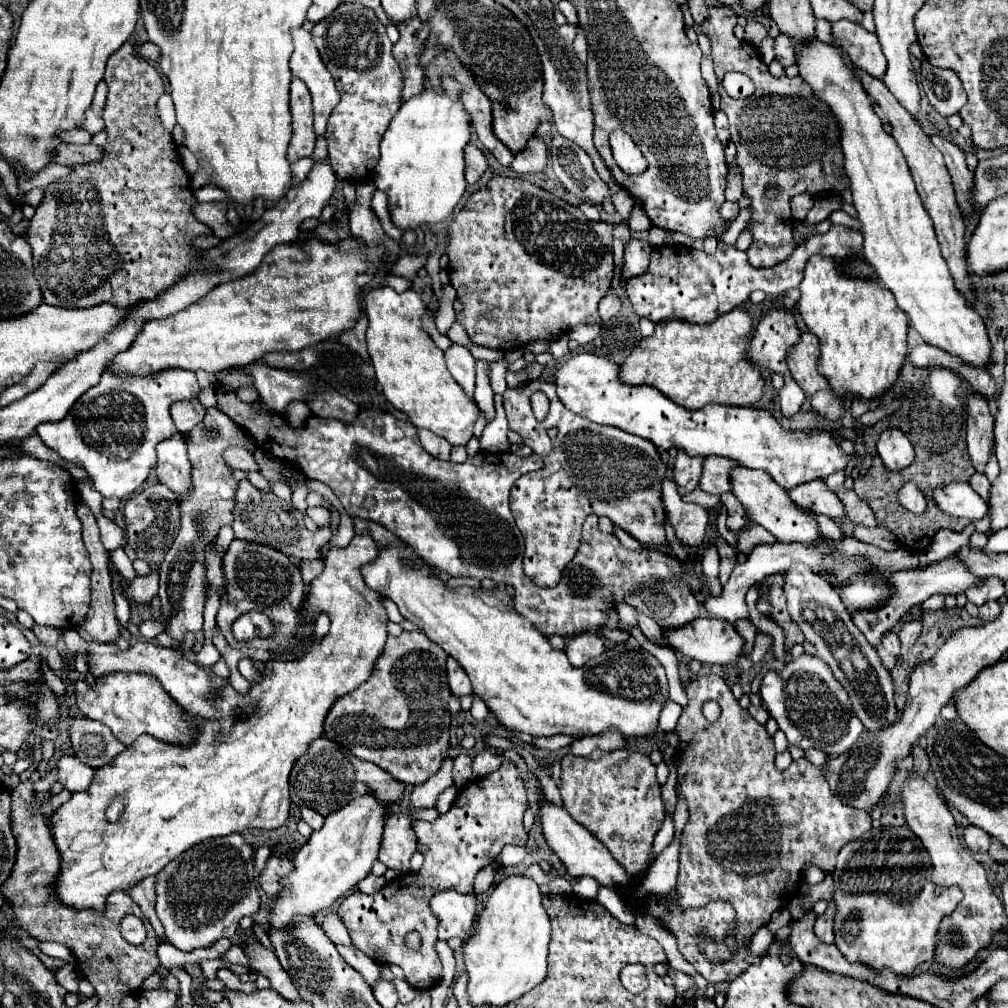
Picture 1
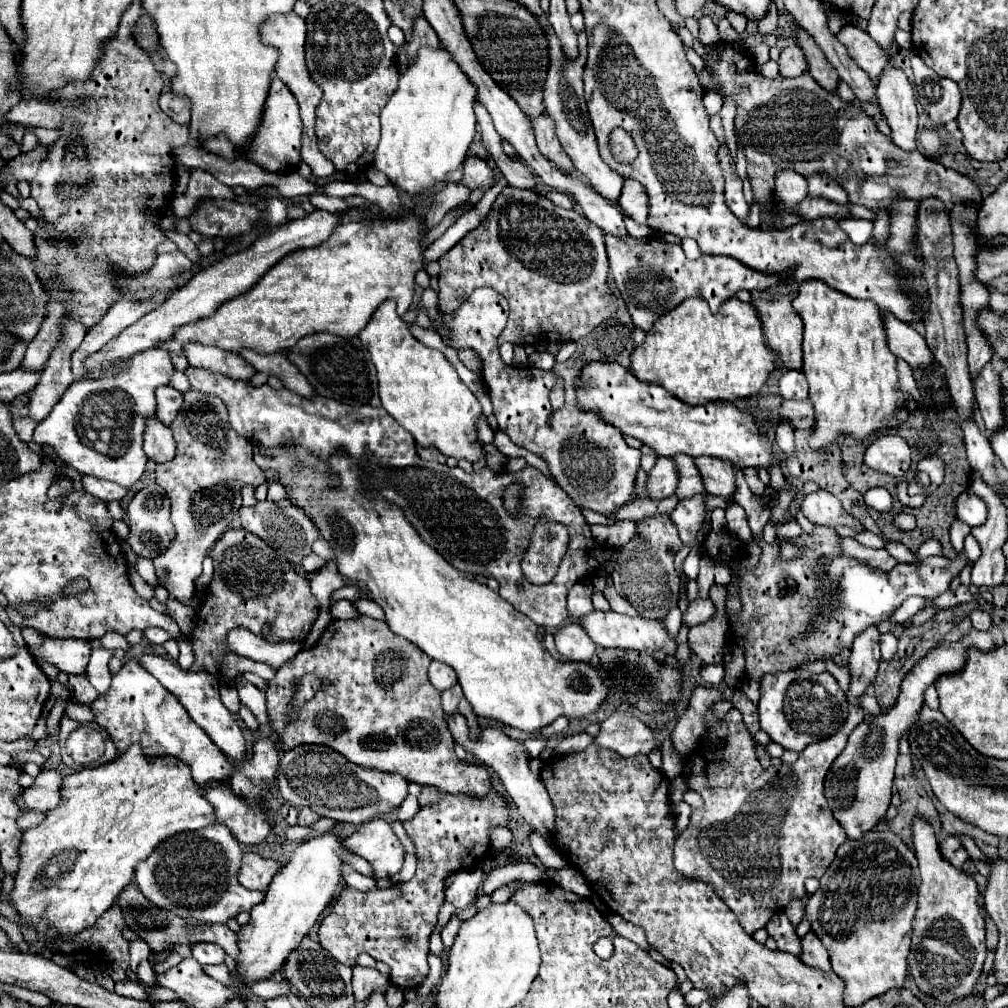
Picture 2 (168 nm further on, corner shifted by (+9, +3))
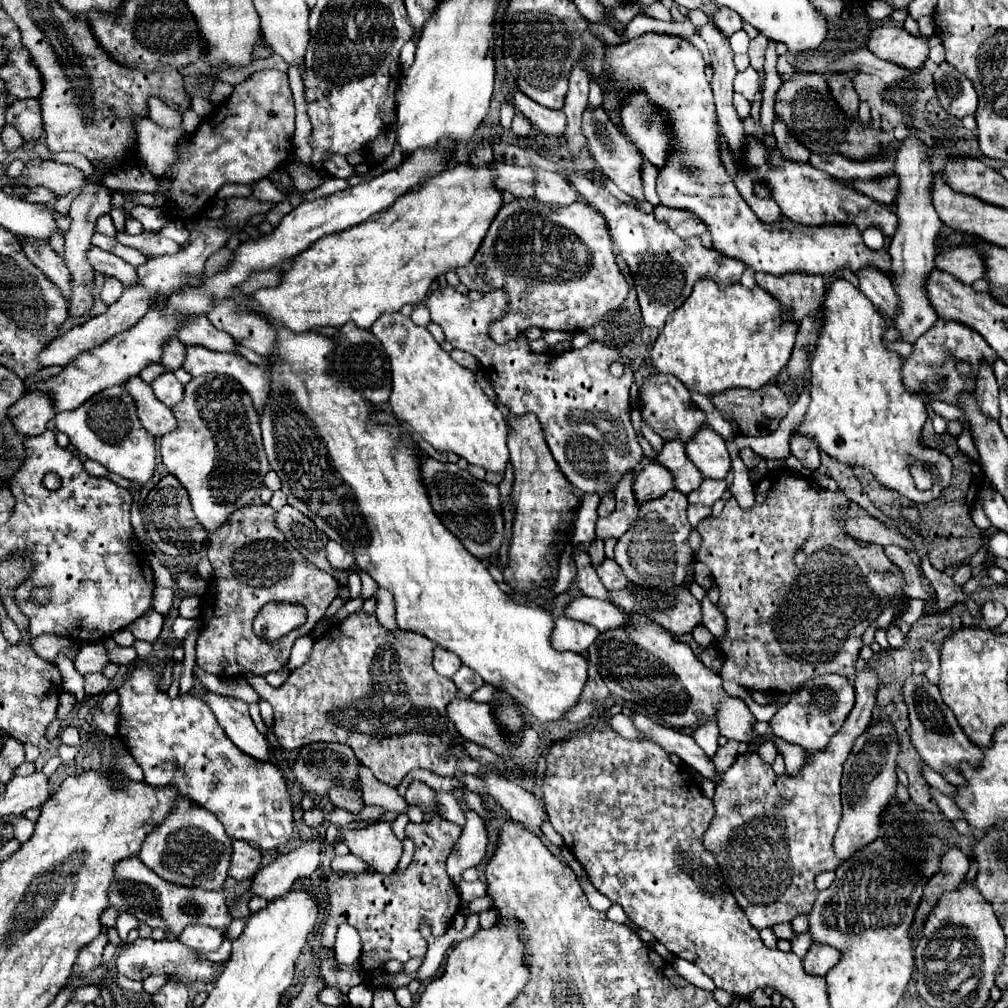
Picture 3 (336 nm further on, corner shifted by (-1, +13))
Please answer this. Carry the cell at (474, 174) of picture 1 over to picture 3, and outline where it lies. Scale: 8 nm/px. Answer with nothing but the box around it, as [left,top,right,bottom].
[491,162,535,198]

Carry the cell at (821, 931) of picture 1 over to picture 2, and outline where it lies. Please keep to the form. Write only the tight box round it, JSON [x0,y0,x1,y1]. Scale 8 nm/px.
[801,932,831,970]

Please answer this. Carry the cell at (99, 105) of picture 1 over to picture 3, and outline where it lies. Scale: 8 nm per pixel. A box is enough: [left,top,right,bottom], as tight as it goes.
[7,98,43,142]

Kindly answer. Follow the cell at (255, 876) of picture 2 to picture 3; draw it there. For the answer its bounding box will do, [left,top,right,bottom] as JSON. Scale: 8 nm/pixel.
[231,840,263,882]

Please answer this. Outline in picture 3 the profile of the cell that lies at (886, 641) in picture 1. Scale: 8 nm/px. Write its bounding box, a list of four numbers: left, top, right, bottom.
[887,624,905,648]

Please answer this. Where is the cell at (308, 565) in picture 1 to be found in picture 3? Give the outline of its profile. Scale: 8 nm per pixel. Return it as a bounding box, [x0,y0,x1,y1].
[327,540,355,570]

